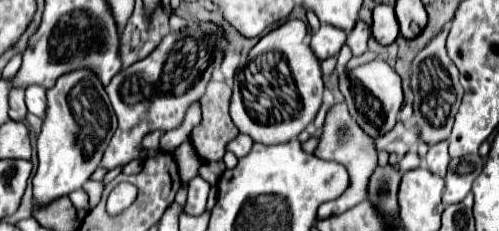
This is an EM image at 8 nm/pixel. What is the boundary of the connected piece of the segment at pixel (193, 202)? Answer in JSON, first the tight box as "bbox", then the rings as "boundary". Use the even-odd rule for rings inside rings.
{"bbox":[184,177,210,215],"boundary":[[[194,177],[194,181],[188,183],[188,203],[186,203],[184,211],[190,215],[204,213],[208,191],[210,191],[210,183],[204,181],[202,177]]]}

